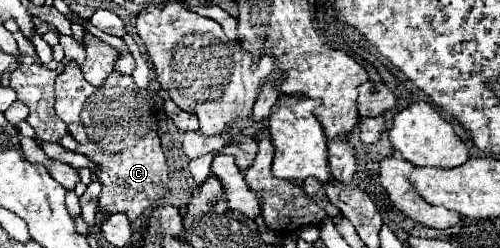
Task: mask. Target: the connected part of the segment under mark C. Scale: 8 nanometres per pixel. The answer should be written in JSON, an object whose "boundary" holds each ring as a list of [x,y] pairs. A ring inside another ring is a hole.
{"boundary":[[[70,62],[56,78],[56,114],[76,138],[78,154],[96,162],[98,182],[102,184],[100,210],[108,214],[122,212],[134,222],[146,208],[160,200],[168,186],[164,168],[164,150],[156,132],[154,106],[148,90],[138,88],[132,76],[112,72],[102,86],[92,86],[82,76],[76,62]]]}

